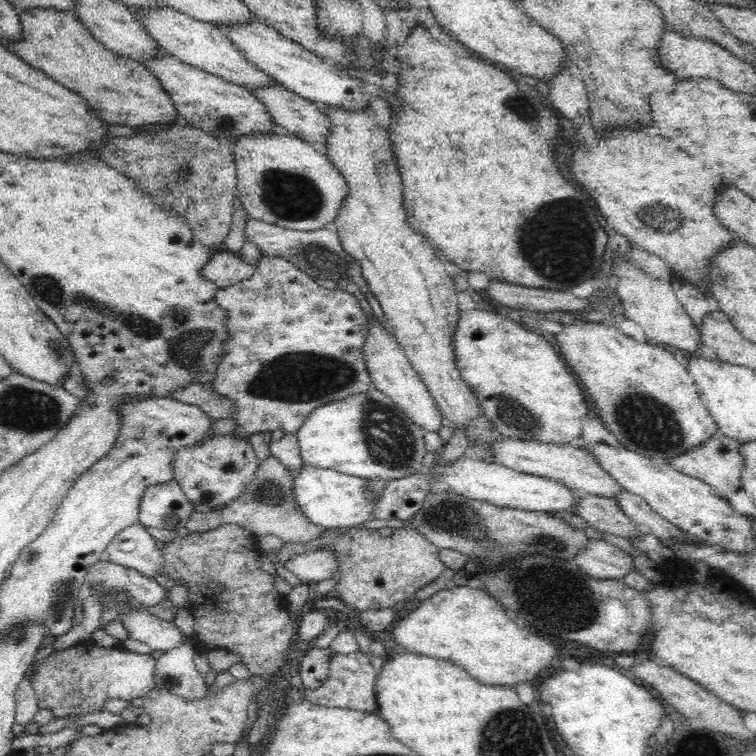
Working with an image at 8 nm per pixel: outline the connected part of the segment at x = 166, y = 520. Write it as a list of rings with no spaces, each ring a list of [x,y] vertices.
[[[169,480],[164,484],[148,487],[140,499],[139,522],[146,527],[167,528],[183,532],[185,524],[194,512],[194,505],[188,500],[176,480]]]

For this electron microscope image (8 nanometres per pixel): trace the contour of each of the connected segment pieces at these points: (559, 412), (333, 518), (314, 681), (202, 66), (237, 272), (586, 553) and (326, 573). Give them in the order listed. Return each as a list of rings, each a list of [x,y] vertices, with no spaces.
[[[482,306],[459,312],[453,342],[462,380],[475,392],[479,407],[500,434],[573,447],[584,444],[580,418],[588,416],[590,404],[575,374],[542,335],[500,320]]]
[[[304,465],[291,471],[293,476],[293,501],[297,508],[312,524],[324,528],[342,528],[358,526],[371,520],[375,506],[382,496],[382,491],[369,492],[367,479],[350,476],[330,469],[314,468]]]
[[[311,646],[306,655],[300,656],[300,676],[306,688],[318,688],[324,684],[329,672],[331,654],[333,652],[330,648],[318,649]]]
[[[130,7],[135,12],[136,20],[139,20],[150,38],[155,40],[166,54],[181,60],[184,64],[189,64],[194,68],[212,73],[232,84],[248,89],[266,88],[268,85],[279,85],[278,82],[262,72],[257,66],[250,64],[232,44],[232,41],[223,35],[220,27],[212,23],[205,23],[196,20],[191,16],[180,12],[172,7]]]
[[[222,248],[208,258],[201,270],[201,276],[204,280],[213,282],[216,288],[222,289],[251,277],[255,268],[254,265],[242,261],[238,253],[233,254]]]
[[[590,539],[583,550],[575,554],[578,567],[588,576],[614,581],[620,581],[628,572],[636,572],[632,558],[604,539]]]
[[[319,549],[296,554],[288,560],[286,569],[295,574],[300,581],[315,585],[332,579],[339,568],[338,559],[332,549]]]

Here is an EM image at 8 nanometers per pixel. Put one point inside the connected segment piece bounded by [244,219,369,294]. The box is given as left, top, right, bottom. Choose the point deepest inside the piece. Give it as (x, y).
(318, 253)

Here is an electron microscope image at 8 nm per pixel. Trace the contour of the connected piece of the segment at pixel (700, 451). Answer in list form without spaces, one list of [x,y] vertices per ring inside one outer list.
[[[718,430],[706,442],[666,461],[672,465],[676,472],[703,480],[706,484],[712,486],[717,494],[727,496],[732,492],[740,490],[744,457],[739,453],[739,444],[740,442],[729,436],[724,436]]]

